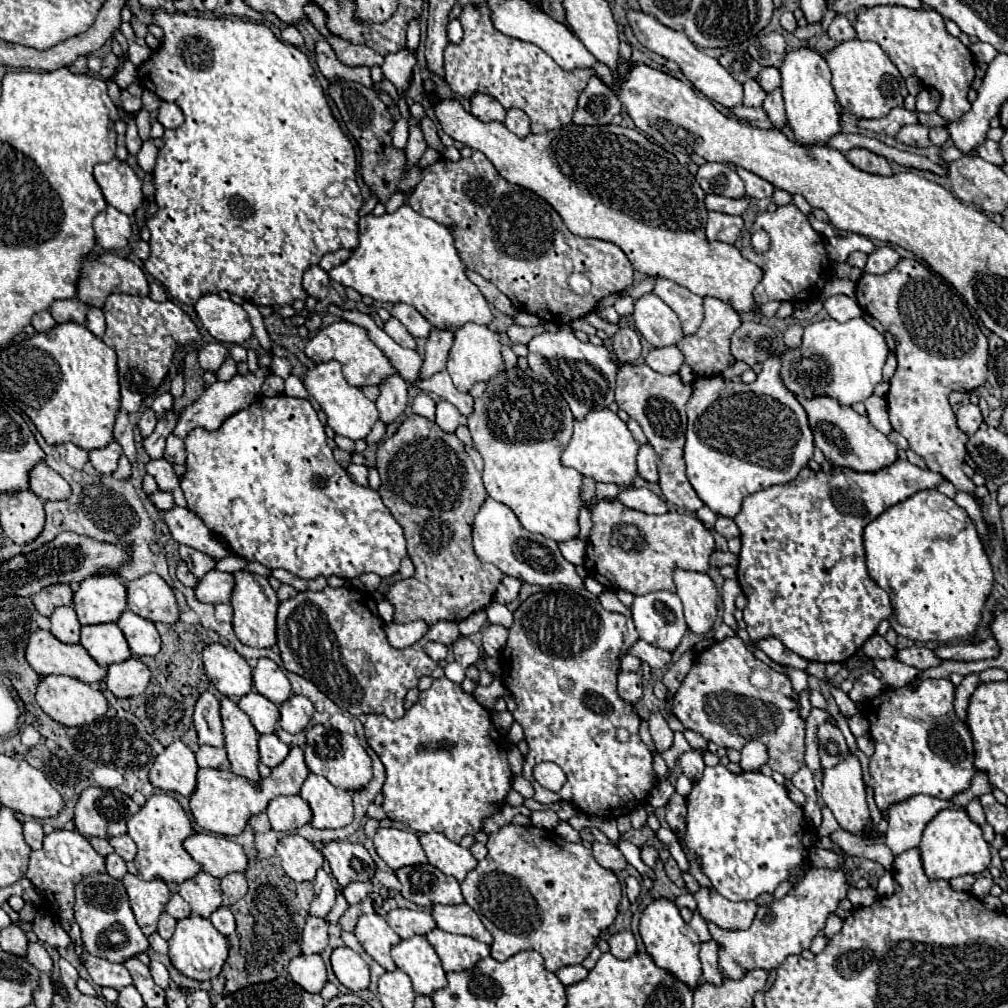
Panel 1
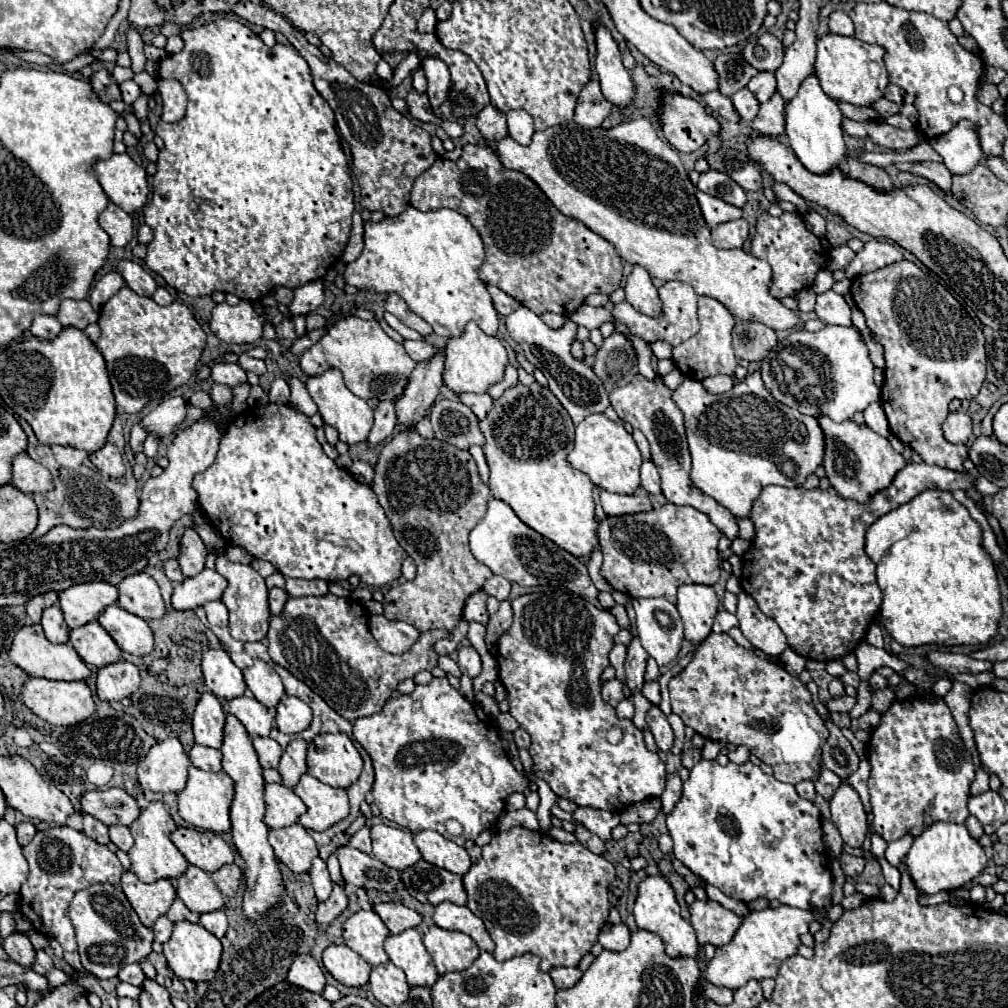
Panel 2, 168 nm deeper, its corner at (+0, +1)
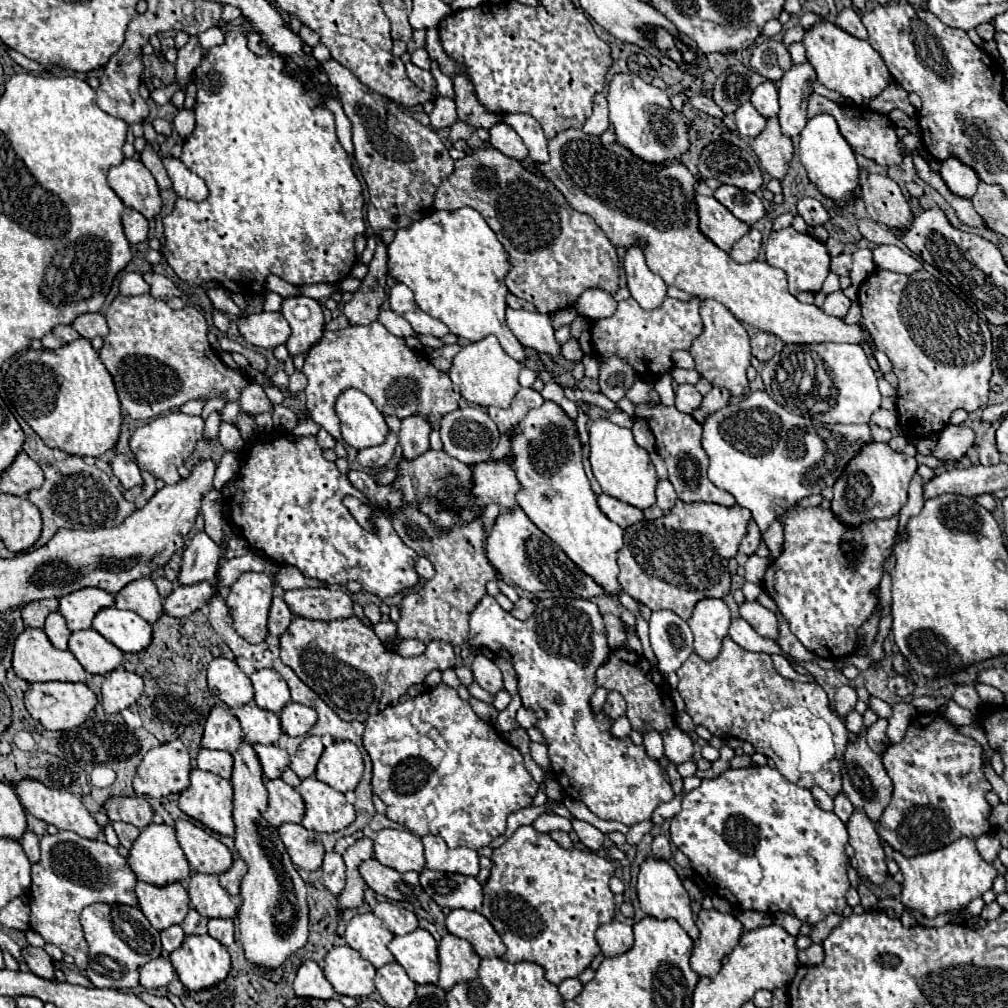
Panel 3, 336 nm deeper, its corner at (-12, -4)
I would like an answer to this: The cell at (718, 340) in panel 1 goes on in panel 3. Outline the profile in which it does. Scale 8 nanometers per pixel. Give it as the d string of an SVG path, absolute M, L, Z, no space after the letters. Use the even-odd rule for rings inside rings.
M706 299L700 303L700 315L704 321L704 331L698 339L694 339L690 347L690 355L696 361L696 371L700 377L708 379L712 385L728 389L734 397L740 397L748 391L746 369L750 367L750 337L744 325L730 313L728 307L714 299Z

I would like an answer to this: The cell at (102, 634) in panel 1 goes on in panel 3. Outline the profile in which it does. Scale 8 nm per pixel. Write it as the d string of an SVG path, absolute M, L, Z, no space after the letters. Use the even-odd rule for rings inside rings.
M96 629L74 631L68 649L90 675L106 675L124 663L124 653Z

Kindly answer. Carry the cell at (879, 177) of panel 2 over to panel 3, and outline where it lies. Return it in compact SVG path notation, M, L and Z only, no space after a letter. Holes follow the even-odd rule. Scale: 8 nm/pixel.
M868 175L862 181L862 199L874 223L888 229L904 229L912 221L912 211L896 181L886 175Z

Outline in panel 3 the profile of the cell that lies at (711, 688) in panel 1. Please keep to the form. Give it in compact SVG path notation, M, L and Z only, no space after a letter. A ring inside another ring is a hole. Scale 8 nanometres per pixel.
M730 637L724 639L722 651L716 659L706 661L696 653L688 657L688 661L676 671L678 675L678 693L686 703L686 713L692 717L694 725L706 727L712 735L720 739L742 739L754 745L756 753L766 755L776 763L776 769L784 775L786 781L796 783L800 787L822 787L830 797L836 797L842 791L842 753L848 743L848 729L842 719L830 709L826 691L818 683L800 683L792 679L784 679L772 665L770 655L752 653L736 645Z

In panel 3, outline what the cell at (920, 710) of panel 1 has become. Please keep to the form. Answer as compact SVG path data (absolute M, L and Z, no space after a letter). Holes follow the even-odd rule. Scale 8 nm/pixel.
M922 713L916 719L912 719L906 737L900 743L888 745L888 749L882 753L882 763L888 777L892 779L894 789L892 789L892 801L884 809L882 819L878 823L880 825L878 833L888 845L898 849L906 857L942 849L944 845L960 837L976 839L982 833L992 831L988 823L990 805L984 799L984 793L990 791L992 787L982 771L982 745L972 737L962 735L958 727L946 717L936 713Z

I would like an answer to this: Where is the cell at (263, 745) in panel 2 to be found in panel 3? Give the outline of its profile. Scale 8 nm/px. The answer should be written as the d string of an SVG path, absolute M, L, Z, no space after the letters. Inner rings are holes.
M254 745L254 751L262 763L262 771L266 779L278 779L290 763L288 751L280 749L278 745Z

